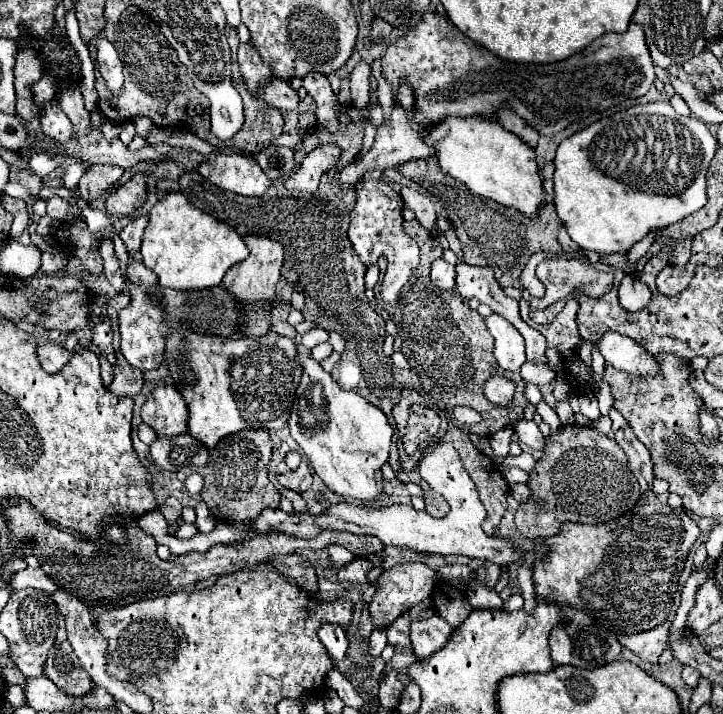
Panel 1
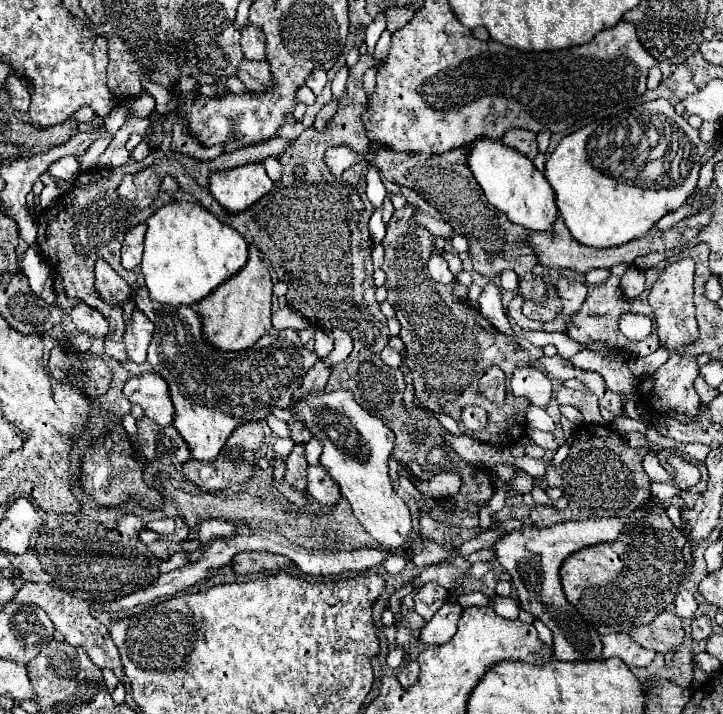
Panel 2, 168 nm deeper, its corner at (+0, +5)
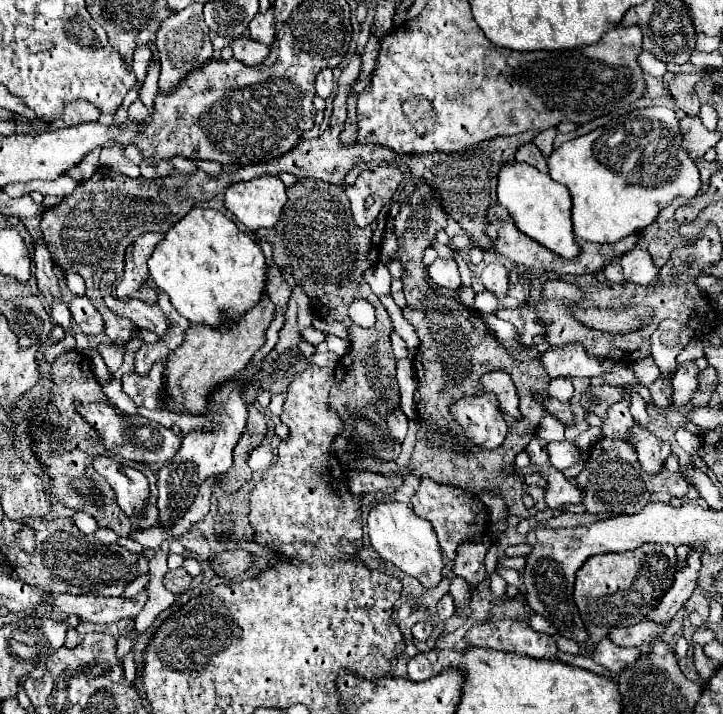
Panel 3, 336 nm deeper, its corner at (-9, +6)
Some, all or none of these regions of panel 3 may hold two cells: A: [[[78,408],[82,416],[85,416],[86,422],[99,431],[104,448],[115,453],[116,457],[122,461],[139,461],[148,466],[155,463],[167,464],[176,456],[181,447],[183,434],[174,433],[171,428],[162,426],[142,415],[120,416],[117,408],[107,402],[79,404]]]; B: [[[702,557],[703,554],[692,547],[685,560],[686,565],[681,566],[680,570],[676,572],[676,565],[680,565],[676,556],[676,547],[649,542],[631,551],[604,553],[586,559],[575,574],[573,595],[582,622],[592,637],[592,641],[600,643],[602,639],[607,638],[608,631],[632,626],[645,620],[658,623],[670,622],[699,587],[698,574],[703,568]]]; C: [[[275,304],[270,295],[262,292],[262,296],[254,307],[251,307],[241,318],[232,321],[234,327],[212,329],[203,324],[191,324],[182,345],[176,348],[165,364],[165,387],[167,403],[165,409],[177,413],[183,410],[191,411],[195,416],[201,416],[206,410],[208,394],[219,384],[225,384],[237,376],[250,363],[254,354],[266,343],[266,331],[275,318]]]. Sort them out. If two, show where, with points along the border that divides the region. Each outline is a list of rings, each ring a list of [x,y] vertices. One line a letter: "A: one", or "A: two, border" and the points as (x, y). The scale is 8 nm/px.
A: one
B: two, border (676, 572), (673, 575), (672, 584), (658, 601), (657, 605), (646, 616), (647, 619)
C: one

